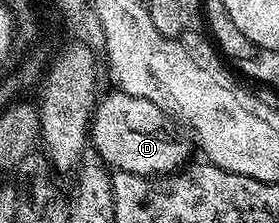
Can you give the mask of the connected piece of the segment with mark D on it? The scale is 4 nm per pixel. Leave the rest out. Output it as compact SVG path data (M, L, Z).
M118 89L112 91L112 95L104 99L102 96L96 102L93 112L89 139L95 154L108 168L134 175L166 175L180 170L188 162L187 154L193 147L175 132L176 124L171 116L157 109L153 101L133 97Z

